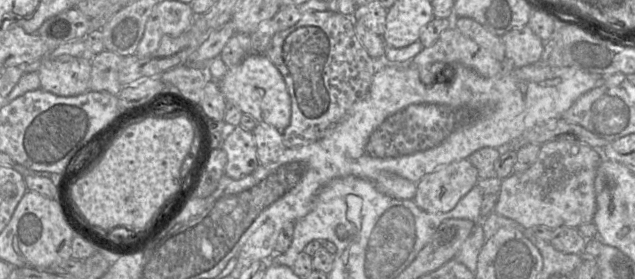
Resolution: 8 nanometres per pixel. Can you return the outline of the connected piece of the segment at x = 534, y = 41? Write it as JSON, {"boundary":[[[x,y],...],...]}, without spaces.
{"boundary":[[[528,25],[512,29],[501,36],[505,45],[506,57],[511,59],[516,68],[536,63],[540,60],[545,42]]]}

